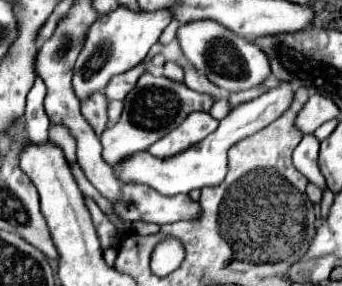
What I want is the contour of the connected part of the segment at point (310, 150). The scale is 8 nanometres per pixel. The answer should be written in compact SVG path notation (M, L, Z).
M304 134L302 142L294 150L294 166L318 188L326 188L326 180L318 168L318 146L320 142L314 134Z

